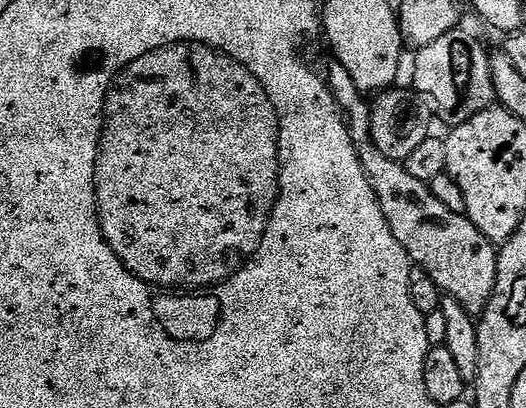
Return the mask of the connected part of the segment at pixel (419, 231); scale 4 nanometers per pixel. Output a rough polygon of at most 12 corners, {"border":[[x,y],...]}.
{"border":[[327,73],[363,172],[410,263],[477,316],[498,247],[371,136],[371,102]]}

